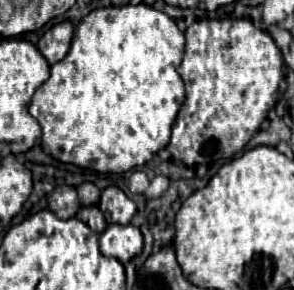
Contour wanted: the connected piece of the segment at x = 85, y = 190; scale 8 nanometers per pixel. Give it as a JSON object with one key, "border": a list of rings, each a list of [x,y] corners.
{"border":[[[83,182],[83,184],[79,184],[77,186],[77,194],[79,194],[79,200],[81,200],[81,204],[83,206],[89,206],[89,204],[97,204],[97,200],[99,200],[99,188],[95,186],[95,184],[91,184],[91,182]]]}

